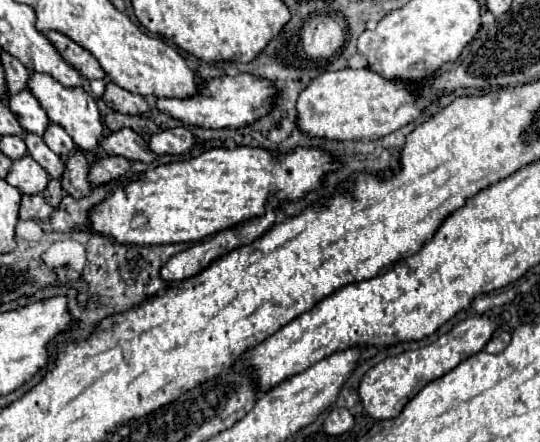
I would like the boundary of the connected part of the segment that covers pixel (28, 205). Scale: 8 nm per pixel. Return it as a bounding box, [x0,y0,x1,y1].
[20,194,52,220]

